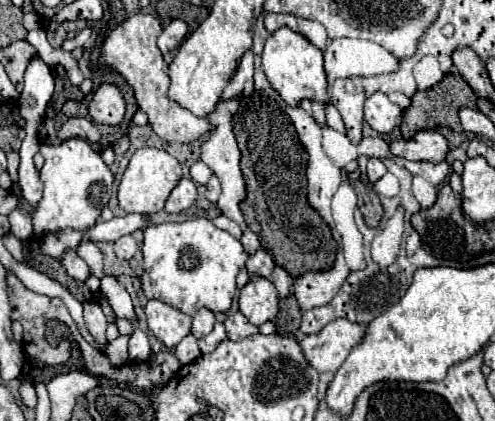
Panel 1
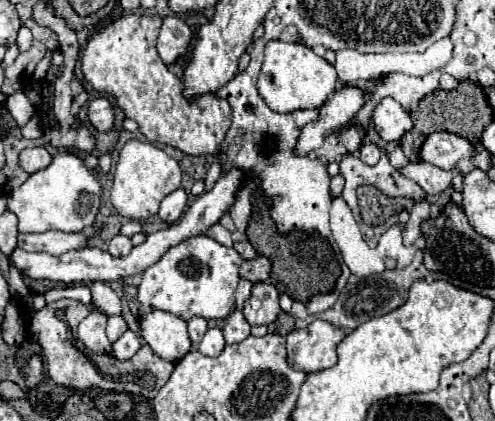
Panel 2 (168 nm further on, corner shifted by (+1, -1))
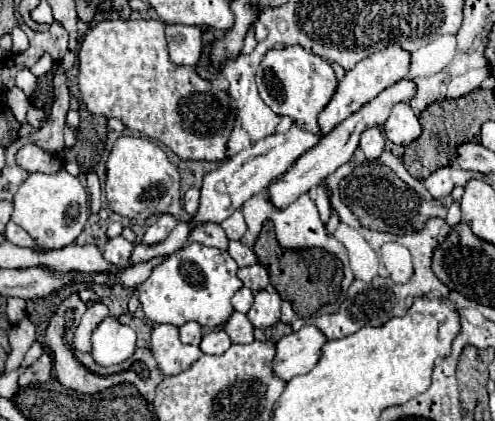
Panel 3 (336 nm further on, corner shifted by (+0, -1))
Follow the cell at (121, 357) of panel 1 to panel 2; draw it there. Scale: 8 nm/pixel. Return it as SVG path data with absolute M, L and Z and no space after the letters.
M92 282L90 290L92 290L92 302L100 310L104 310L106 314L118 314L118 316L122 314L122 302L106 282Z

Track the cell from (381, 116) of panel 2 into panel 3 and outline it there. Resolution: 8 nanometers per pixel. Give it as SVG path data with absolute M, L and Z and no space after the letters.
M399 102L393 106L387 122L385 122L385 134L395 144L411 144L415 138L421 136L421 124L419 116L407 102Z

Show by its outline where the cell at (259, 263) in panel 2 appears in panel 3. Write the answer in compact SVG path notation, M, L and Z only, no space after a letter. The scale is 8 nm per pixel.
M253 264L247 268L239 268L237 276L243 280L243 286L247 286L253 294L269 286L269 274L261 264Z

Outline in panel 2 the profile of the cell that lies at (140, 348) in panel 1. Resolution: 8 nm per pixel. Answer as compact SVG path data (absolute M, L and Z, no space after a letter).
M126 330L114 344L112 344L112 356L116 356L118 360L128 360L132 358L138 348L142 346L140 338L132 332L132 330Z

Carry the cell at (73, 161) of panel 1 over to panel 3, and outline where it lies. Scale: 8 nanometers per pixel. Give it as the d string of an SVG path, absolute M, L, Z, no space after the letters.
M61 170L57 174L29 174L29 178L19 186L13 198L11 220L21 226L37 244L39 250L59 250L75 242L83 232L83 226L89 216L87 192L81 186L79 178Z

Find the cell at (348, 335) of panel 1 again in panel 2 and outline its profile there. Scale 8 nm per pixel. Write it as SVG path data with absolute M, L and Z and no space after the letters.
M314 320L302 330L292 330L286 336L288 362L304 372L320 372L336 364L336 348L344 340L344 328L326 320Z

